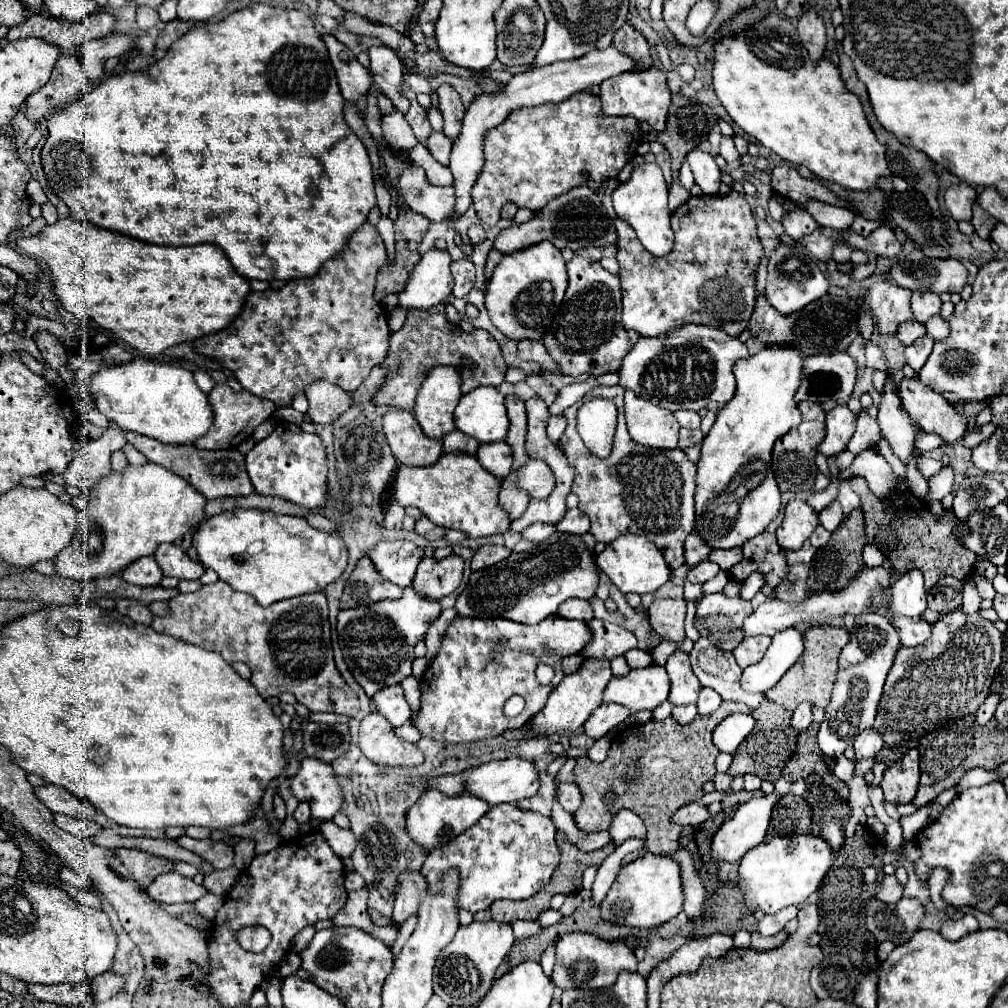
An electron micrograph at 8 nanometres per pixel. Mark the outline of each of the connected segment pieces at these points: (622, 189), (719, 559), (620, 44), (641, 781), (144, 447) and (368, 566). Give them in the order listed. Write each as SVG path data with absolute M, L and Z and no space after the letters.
M642 163L634 167L632 177L626 183L620 183L612 193L612 203L616 215L626 221L642 247L656 257L664 257L674 247L674 233L670 229L670 209L668 209L668 185L664 181L662 169L656 163Z
M732 547L732 549L714 549L708 559L714 561L714 563L718 563L722 571L728 571L728 567L732 567L732 565L736 565L736 561L740 561L740 553L742 553L740 547Z
M624 25L620 31L616 31L614 47L622 49L622 53L628 53L630 57L634 57L642 67L650 67L652 65L648 41L644 39L644 35L640 31L636 31L630 25Z
M724 701L718 711L708 717L696 715L688 725L680 725L674 717L664 721L634 723L622 729L608 749L608 757L602 763L594 763L588 757L576 759L576 783L584 793L584 805L574 813L576 823L586 833L604 831L610 827L612 817L620 809L630 809L640 815L648 829L650 853L674 853L678 849L678 837L682 827L672 823L672 815L688 801L696 801L704 795L702 785L716 775L714 761L718 749L712 743L714 727L730 713L751 714L743 703Z
M128 431L126 439L130 445L134 445L140 453L148 457L150 463L162 465L168 471L184 477L196 491L200 491L206 499L218 499L218 497L246 497L254 493L254 485L246 473L244 455L238 449L226 449L226 451L202 451L196 447L172 447L164 445L160 441L154 441L146 435L138 435Z
M362 557L346 581L340 607L348 609L358 605L370 605L382 599L396 599L400 597L400 593L402 593L402 587L382 579L372 559Z

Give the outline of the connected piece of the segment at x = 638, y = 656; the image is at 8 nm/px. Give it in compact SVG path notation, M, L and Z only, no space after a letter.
M630 649L624 653L626 663L630 665L630 669L640 669L640 667L648 667L652 665L652 655L648 651L640 651L640 649Z

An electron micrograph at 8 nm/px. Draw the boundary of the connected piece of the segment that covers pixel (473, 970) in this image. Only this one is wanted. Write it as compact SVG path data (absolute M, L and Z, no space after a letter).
M488 921L488 923L470 923L468 927L460 927L456 937L452 939L446 949L440 951L436 967L434 967L434 993L442 997L448 1005L468 1007L478 1005L484 993L490 989L494 981L494 973L498 965L508 955L514 943L514 933L510 925Z

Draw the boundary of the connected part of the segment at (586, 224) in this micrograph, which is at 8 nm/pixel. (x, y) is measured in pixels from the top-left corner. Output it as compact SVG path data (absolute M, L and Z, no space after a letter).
M582 185L582 187L574 187L568 193L552 199L544 209L536 211L536 215L528 223L502 229L498 239L494 241L494 247L506 255L506 253L512 253L516 249L530 247L530 245L544 241L544 239L548 239L558 249L570 247L572 251L578 251L584 247L616 245L616 229L614 229L614 221L608 217L598 195L592 189Z

